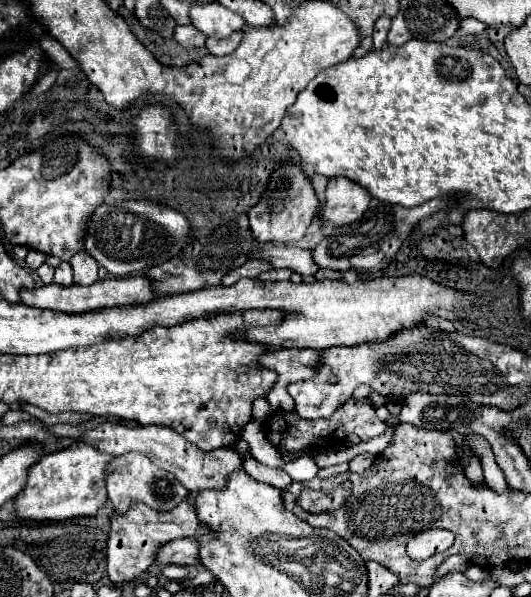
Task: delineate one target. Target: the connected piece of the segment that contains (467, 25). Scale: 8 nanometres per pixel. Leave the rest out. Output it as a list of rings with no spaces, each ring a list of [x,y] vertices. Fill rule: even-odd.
[[[467,17],[467,19],[463,19],[461,21],[461,27],[459,27],[459,31],[461,33],[469,33],[469,35],[479,35],[479,33],[483,33],[487,29],[487,25],[483,25],[483,21],[475,21],[473,17]]]

